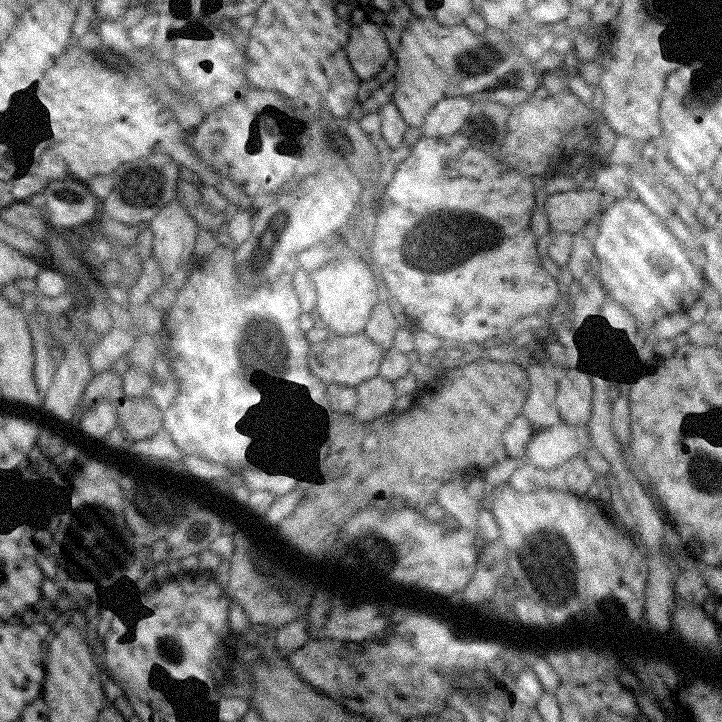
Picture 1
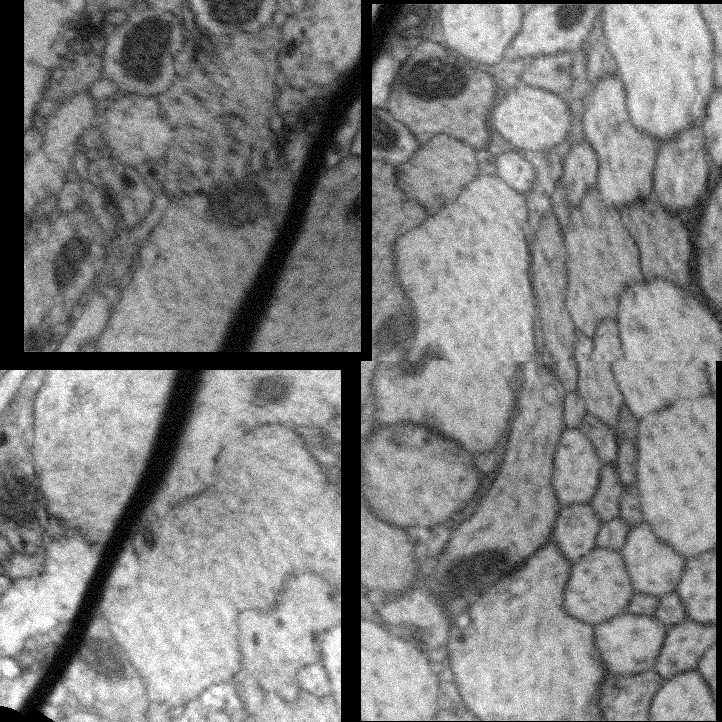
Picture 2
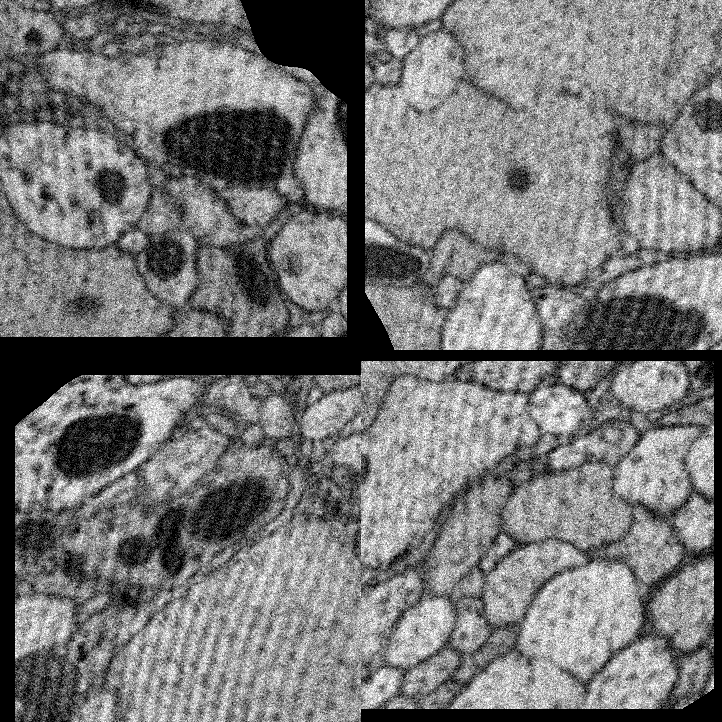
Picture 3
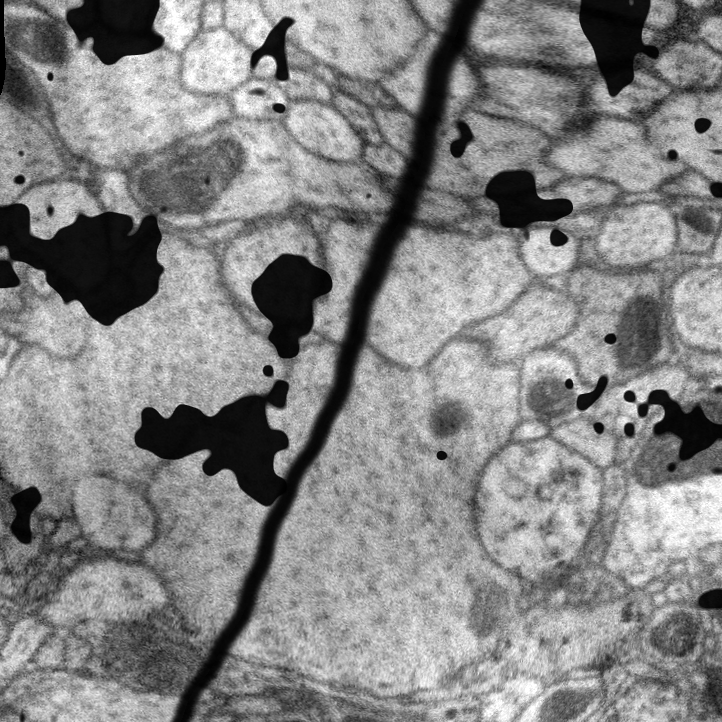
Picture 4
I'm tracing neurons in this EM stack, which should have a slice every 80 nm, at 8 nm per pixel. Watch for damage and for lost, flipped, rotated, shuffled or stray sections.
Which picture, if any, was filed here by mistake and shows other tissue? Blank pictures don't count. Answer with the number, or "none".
1

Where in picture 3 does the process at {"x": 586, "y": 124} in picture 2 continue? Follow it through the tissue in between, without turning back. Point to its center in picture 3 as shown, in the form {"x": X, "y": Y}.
{"x": 653, "y": 473}

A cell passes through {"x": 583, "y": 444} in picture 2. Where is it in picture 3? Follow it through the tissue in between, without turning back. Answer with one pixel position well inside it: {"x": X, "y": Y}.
{"x": 422, "y": 632}

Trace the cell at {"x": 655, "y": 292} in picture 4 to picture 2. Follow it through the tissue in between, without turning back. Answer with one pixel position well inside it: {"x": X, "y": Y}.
{"x": 432, "y": 95}

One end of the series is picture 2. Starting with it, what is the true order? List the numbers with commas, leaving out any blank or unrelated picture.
2, 4, 3

